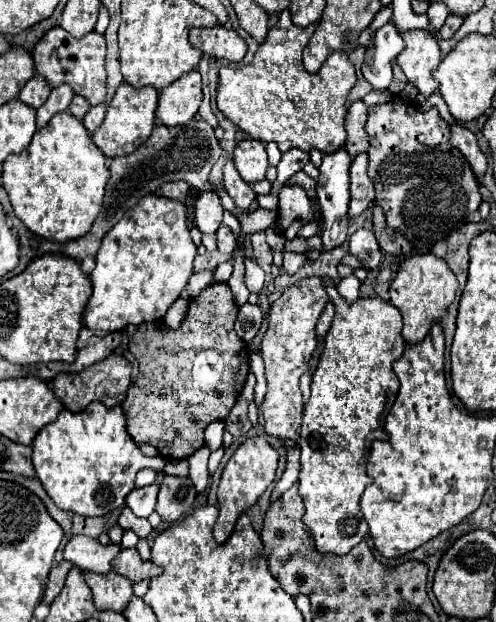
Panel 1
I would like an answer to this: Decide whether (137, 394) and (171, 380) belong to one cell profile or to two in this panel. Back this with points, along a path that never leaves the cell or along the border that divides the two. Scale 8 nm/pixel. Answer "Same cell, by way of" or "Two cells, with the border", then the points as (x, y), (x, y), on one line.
Same cell, by way of (154, 387)

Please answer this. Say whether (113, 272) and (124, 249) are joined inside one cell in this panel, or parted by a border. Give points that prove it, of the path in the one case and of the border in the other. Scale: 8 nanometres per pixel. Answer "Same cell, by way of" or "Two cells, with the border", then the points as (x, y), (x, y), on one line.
Same cell, by way of (117, 261)

